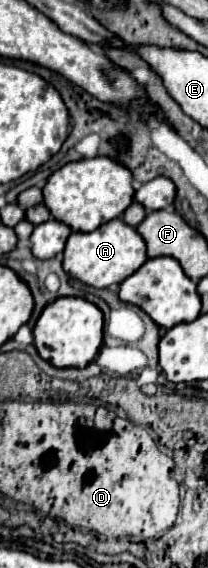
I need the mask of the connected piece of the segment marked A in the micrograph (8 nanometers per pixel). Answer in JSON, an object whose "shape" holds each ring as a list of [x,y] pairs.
{"shape":[[[121,218],[109,220],[107,224],[87,234],[73,232],[63,250],[63,270],[93,288],[107,288],[111,284],[123,282],[145,260],[147,260],[147,254],[145,254],[143,238],[137,234],[135,228],[123,224]]]}

